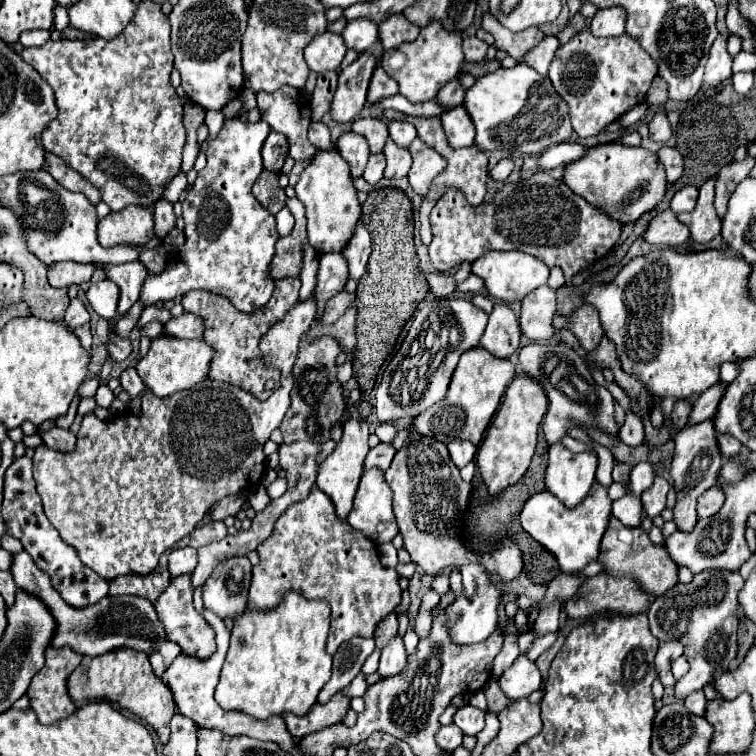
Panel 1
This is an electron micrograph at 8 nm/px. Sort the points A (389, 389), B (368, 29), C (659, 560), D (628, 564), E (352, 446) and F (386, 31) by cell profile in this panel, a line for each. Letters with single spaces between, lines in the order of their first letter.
A
B
C D
E
F

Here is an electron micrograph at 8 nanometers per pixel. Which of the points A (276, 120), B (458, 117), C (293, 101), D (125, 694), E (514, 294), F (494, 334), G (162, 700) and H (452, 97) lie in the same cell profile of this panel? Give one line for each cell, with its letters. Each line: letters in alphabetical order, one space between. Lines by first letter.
A C
B
D G
E
F
H

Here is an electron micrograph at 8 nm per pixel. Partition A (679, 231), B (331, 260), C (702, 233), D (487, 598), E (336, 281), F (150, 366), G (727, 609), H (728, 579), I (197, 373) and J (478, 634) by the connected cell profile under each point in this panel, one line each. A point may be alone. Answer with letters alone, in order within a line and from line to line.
A
B E
C
D J
F I
G H

